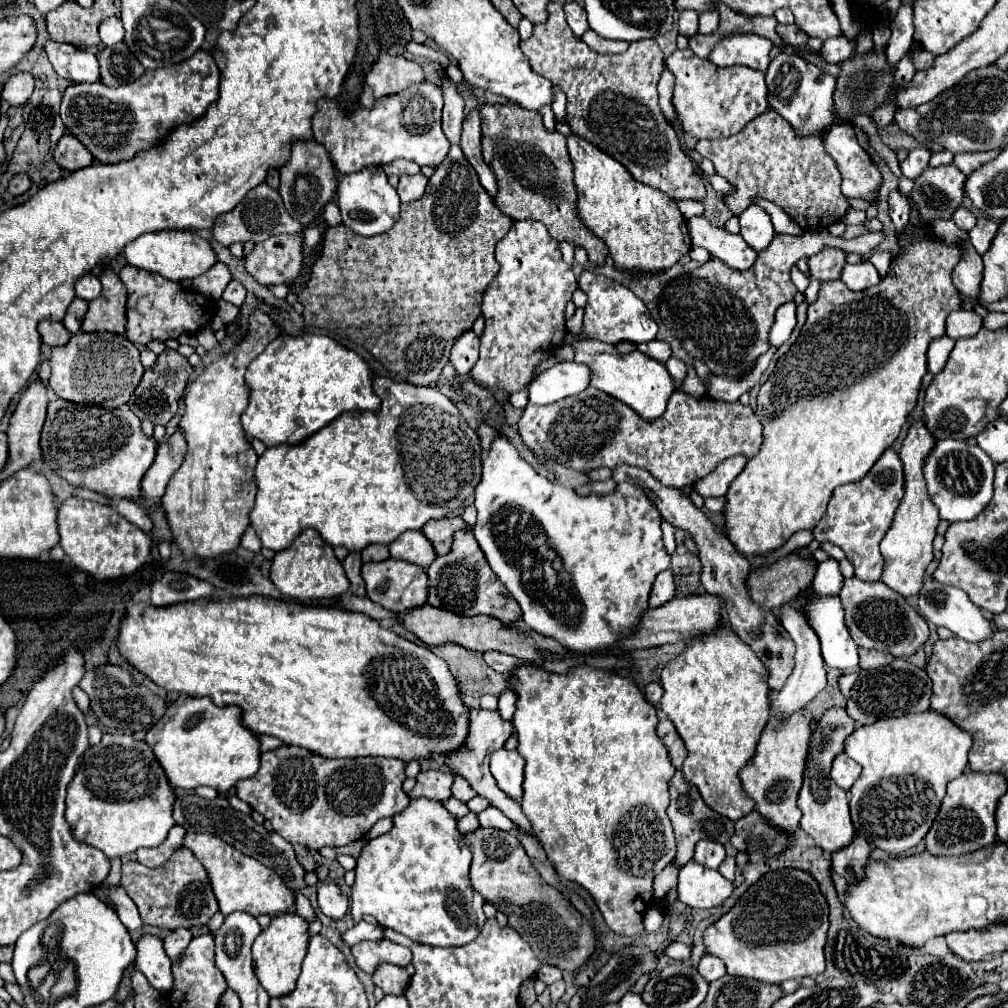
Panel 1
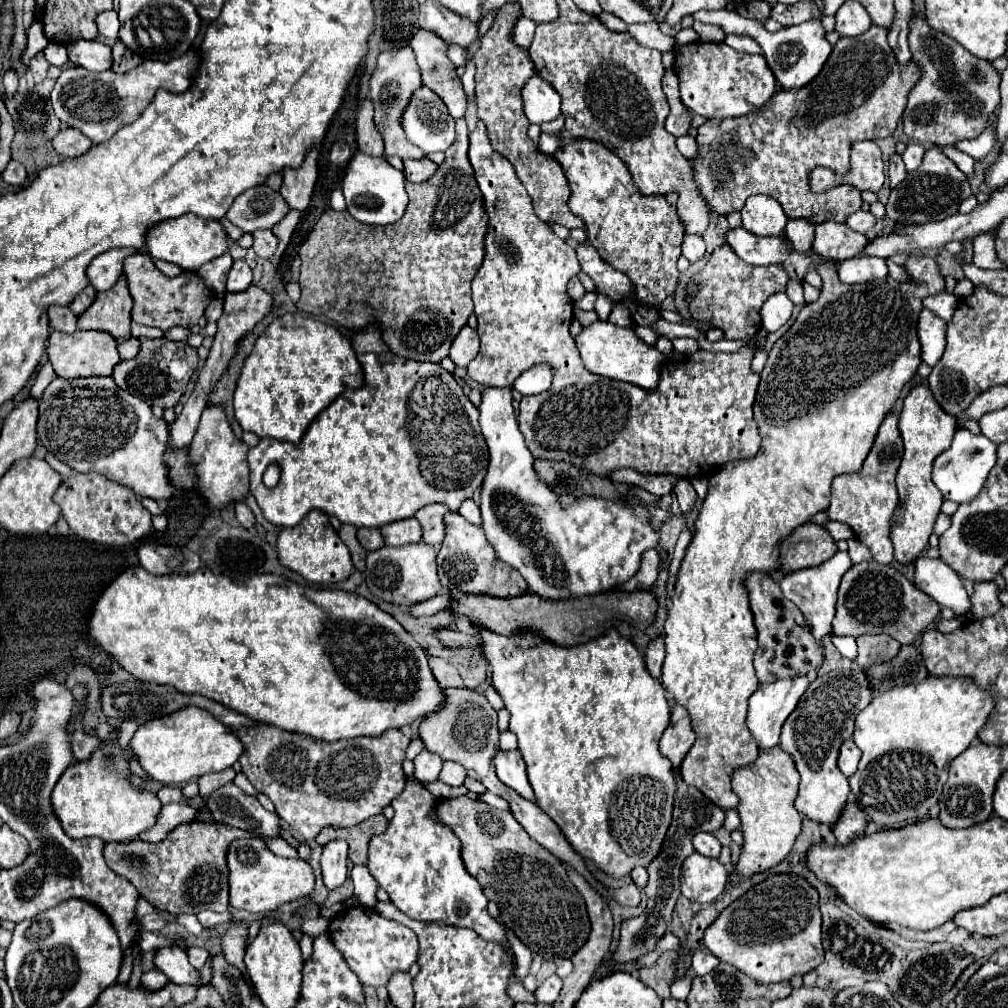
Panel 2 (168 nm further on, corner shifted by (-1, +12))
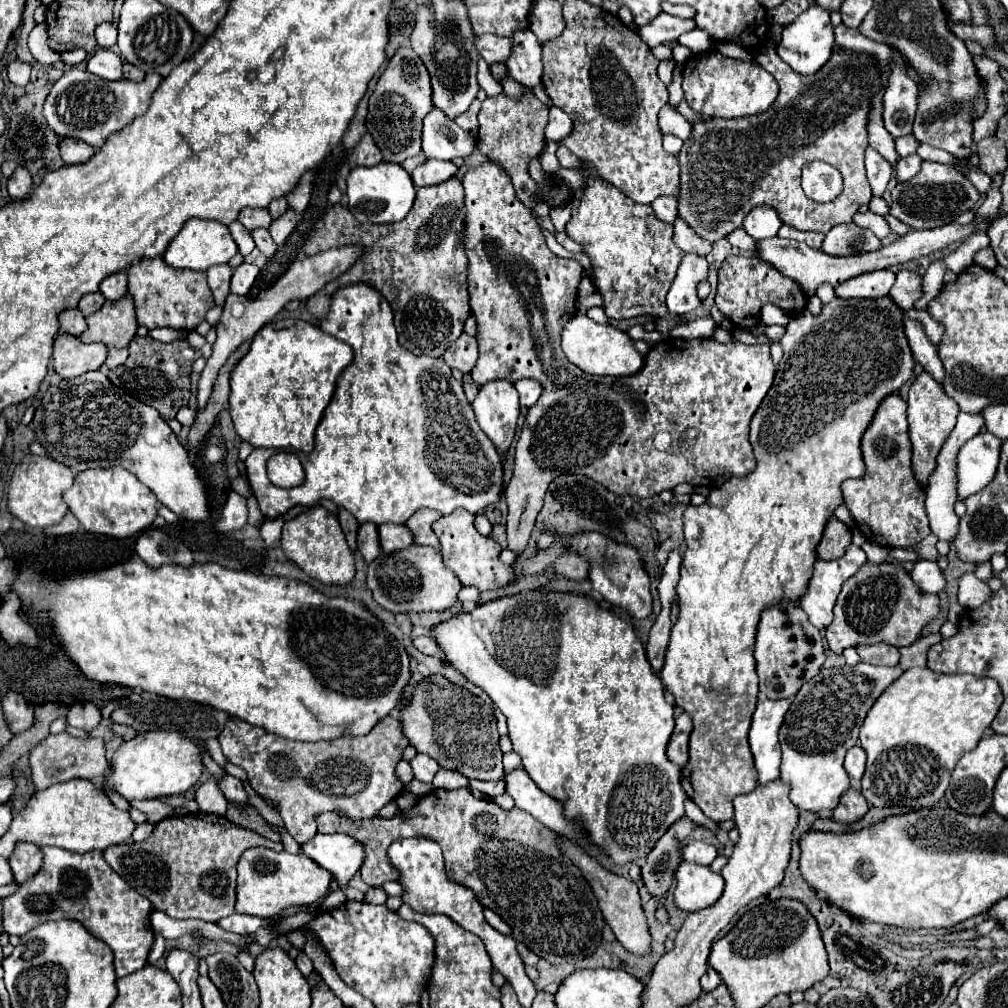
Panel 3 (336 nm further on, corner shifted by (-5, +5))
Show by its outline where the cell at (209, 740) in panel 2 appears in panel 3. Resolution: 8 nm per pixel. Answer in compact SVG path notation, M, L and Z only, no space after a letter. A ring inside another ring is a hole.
M152 730L146 734L138 734L134 740L124 742L114 752L112 772L108 778L104 778L100 788L114 788L126 800L184 794L198 782L202 774L202 752L206 752L206 746L184 738L184 734L168 730Z

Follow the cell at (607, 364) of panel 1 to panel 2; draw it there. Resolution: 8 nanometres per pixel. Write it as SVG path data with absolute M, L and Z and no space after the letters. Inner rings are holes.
M596 321L584 327L574 341L580 351L582 363L590 373L626 383L636 383L638 387L646 389L656 387L660 379L660 363L664 363L666 357L656 347L650 347L644 341L640 341L632 327L618 327L612 325L610 321Z

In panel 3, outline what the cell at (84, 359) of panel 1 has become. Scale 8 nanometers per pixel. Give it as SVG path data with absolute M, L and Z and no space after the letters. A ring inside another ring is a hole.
M58 334L54 340L52 366L60 378L74 378L90 370L100 370L106 362L108 348L104 344L84 344L70 334Z

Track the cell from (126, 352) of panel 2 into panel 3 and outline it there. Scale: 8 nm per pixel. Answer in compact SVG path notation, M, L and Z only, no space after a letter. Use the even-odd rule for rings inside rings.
M110 348L110 350L108 350L106 366L108 366L108 368L118 368L118 366L122 366L126 360L128 360L128 348L124 348L124 350Z

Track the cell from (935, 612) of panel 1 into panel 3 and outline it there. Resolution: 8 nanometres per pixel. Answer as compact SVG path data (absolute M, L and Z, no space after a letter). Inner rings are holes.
M920 560L914 564L910 578L916 586L928 594L940 594L946 588L946 576L934 560Z

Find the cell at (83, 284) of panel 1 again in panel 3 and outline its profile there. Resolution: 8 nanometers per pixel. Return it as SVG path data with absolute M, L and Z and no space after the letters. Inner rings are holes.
M120 270L120 272L110 274L108 278L104 278L104 280L100 282L100 292L104 294L106 300L118 300L118 298L126 296L126 292L128 292L126 284L128 284L126 272Z

